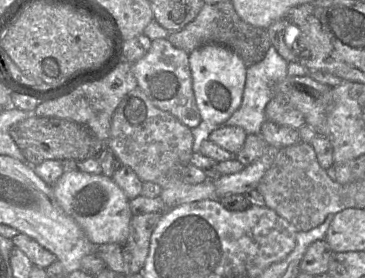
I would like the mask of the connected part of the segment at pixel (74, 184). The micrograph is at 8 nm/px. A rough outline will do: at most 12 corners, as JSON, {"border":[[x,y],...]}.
{"border":[[71,170],[52,188],[96,246],[125,243],[130,199],[111,177]]}

